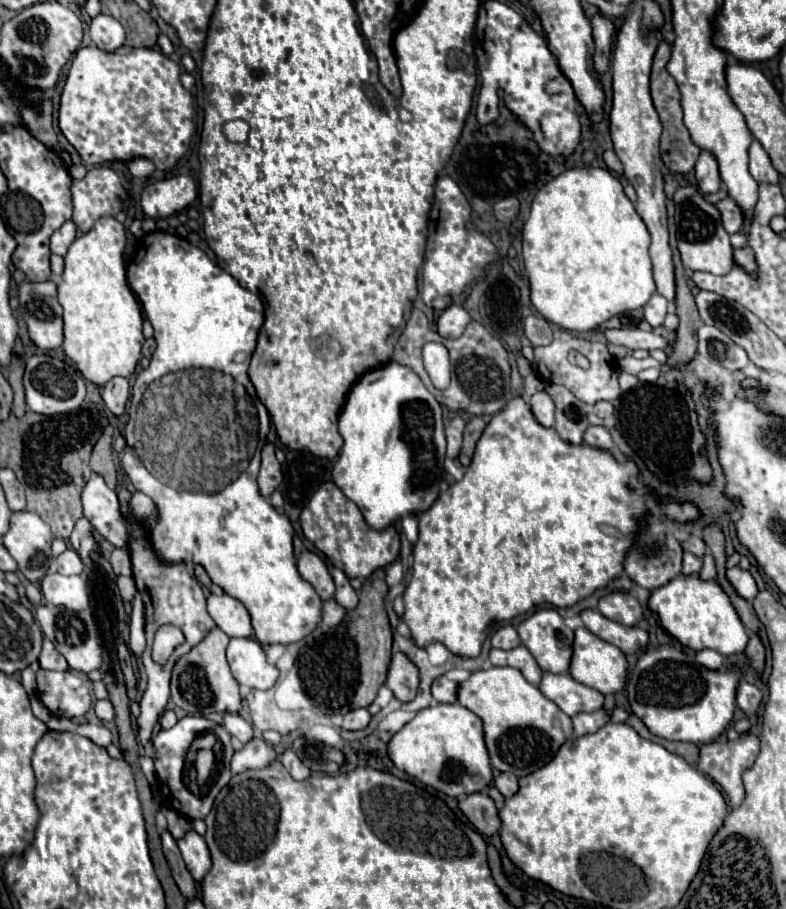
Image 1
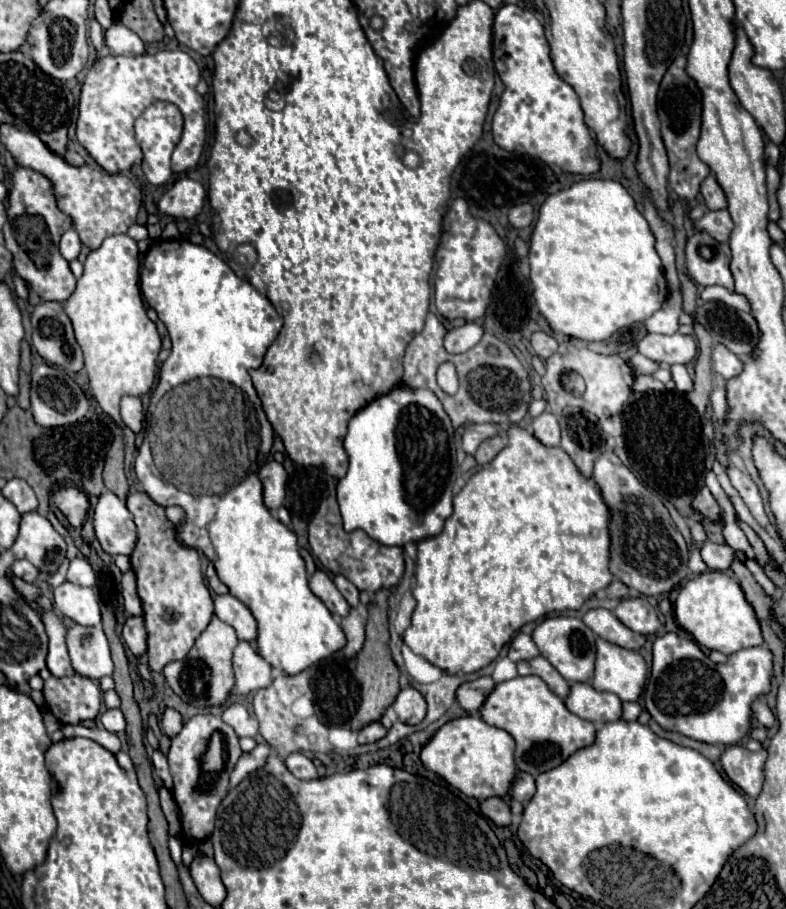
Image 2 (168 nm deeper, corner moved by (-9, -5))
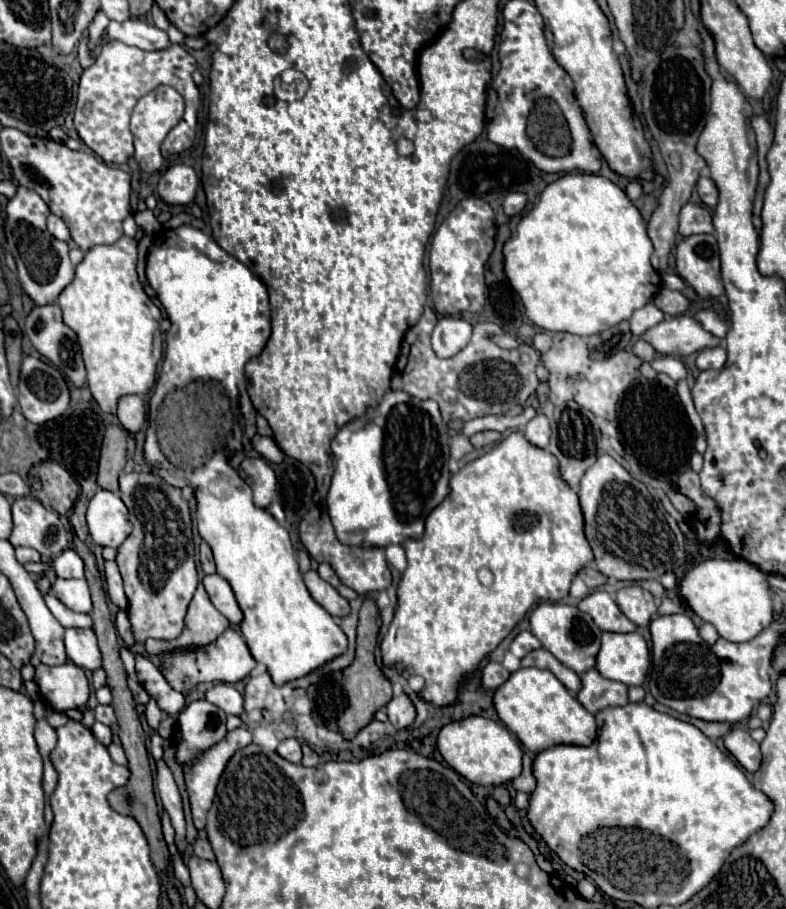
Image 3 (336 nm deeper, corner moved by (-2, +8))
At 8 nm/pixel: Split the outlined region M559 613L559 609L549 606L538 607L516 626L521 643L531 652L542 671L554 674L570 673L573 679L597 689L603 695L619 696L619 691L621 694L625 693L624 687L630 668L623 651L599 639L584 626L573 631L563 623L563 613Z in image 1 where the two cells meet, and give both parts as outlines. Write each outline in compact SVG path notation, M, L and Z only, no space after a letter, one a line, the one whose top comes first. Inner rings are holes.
M549 606L538 607L530 616L516 626L521 643L533 655L542 671L554 674L569 673L573 655L574 631L563 623L563 613Z
M584 626L579 627L574 631L575 639L573 644L573 655L569 673L573 679L597 689L603 695L619 696L625 693L624 687L628 679L628 672L630 672L627 657L623 651L603 639L599 639L597 635L588 631Z

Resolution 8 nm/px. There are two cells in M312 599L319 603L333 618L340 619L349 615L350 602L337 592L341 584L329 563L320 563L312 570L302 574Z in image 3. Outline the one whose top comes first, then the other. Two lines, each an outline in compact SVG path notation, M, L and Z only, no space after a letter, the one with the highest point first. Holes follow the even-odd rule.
M320 563L316 565L315 570L317 570L319 577L329 583L332 587L337 588L339 587L339 584L341 584L339 577L337 577L332 567L329 566L329 563Z
M315 568L302 574L302 577L312 599L319 603L333 618L340 619L349 615L350 602L337 592L336 587L332 587L321 579Z

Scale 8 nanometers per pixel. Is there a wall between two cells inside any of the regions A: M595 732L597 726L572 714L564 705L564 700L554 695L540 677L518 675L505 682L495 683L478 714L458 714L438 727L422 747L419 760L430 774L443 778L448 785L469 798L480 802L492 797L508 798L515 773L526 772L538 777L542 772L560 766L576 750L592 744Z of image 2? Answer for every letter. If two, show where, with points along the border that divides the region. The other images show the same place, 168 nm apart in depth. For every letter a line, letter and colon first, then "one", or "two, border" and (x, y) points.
A: two, border (478, 714), (488, 723), (501, 727), (511, 737), (512, 758), (518, 771)

